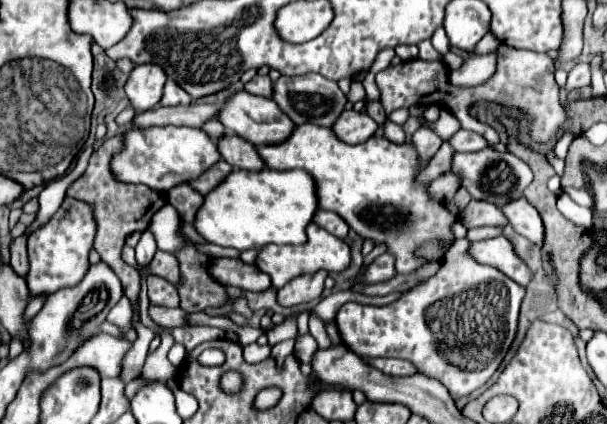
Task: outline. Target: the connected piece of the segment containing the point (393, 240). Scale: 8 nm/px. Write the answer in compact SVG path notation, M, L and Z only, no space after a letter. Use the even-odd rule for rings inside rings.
M298 125L288 141L258 147L258 153L270 169L306 169L316 179L320 209L338 213L362 239L372 235L370 239L376 245L384 243L388 253L400 253L396 271L402 275L432 261L440 261L420 257L416 251L422 245L436 241L442 249L448 249L454 243L452 225L458 217L430 195L428 183L418 183L418 175L428 167L428 161L418 157L412 143L398 145L378 135L370 137L366 143L348 145L336 139L334 131L326 127Z

